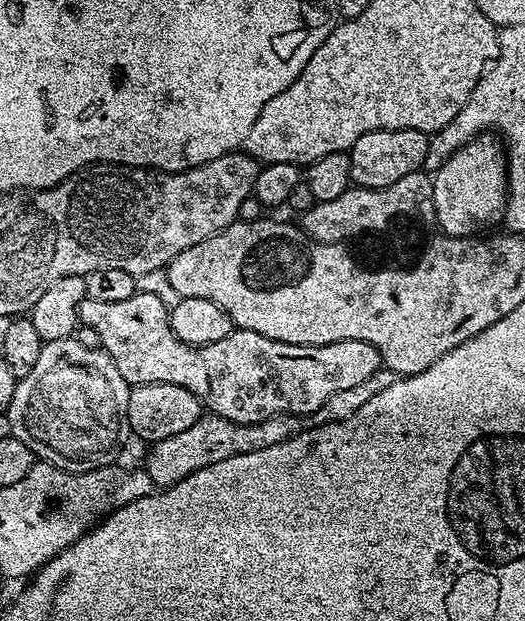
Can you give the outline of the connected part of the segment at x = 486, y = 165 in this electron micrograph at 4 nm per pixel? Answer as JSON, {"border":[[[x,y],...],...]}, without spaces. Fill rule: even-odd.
{"border":[[[490,133],[480,134],[478,138],[471,139],[460,150],[455,151],[448,162],[441,164],[441,168],[434,171],[431,183],[435,209],[434,225],[439,225],[438,229],[450,238],[470,238],[478,235],[482,226],[489,225],[498,214],[500,217],[504,213],[507,204],[507,156],[504,143]]]}

